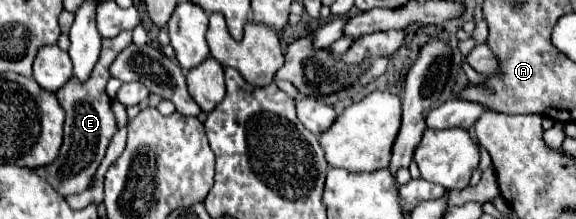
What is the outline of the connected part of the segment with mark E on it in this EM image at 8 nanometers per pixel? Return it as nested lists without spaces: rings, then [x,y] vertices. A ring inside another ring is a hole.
[[[124,30],[116,38],[104,38],[104,46],[100,52],[100,60],[96,62],[88,82],[80,82],[76,76],[72,76],[58,92],[56,98],[60,106],[66,112],[66,122],[64,122],[64,142],[60,148],[58,158],[42,168],[34,168],[40,178],[44,178],[58,194],[62,192],[84,192],[88,188],[88,182],[96,168],[100,166],[100,160],[104,158],[104,152],[108,148],[108,142],[112,134],[116,132],[116,122],[110,110],[110,96],[106,94],[106,82],[110,80],[108,66],[116,60],[116,54],[124,50],[132,42],[132,32]]]

